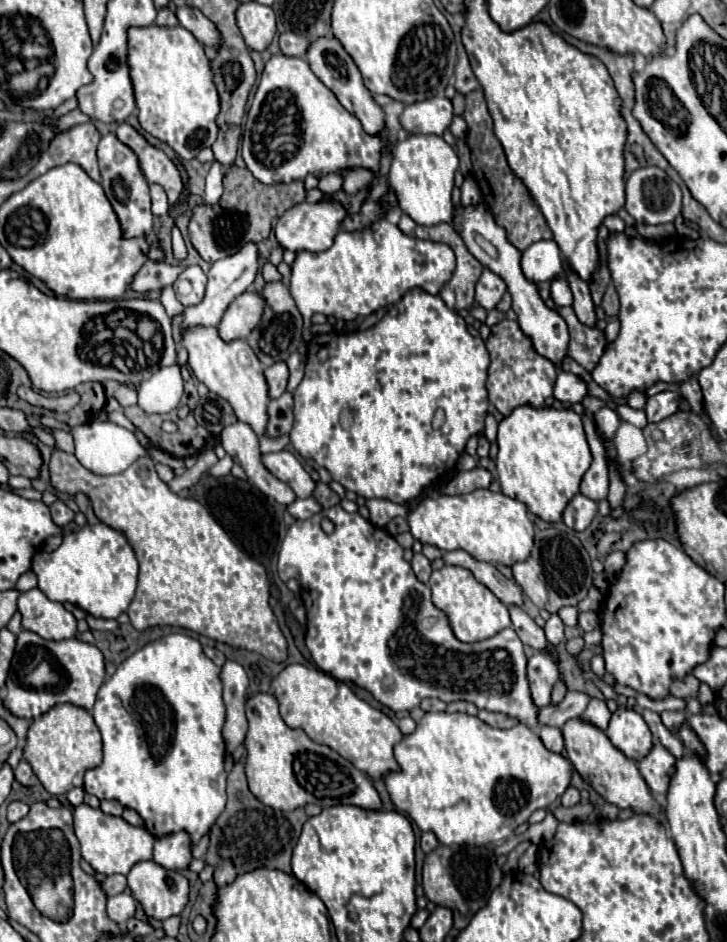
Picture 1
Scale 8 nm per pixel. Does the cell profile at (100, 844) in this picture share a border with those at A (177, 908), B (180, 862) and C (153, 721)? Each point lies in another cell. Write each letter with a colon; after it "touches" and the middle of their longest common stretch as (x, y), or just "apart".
A: touches (137, 864)
B: touches (153, 848)
C: touches (150, 832)

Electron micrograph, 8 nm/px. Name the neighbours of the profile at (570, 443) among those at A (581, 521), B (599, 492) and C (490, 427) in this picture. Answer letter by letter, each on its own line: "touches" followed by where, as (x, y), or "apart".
A: touches (568, 504)
B: touches (587, 443)
C: touches (497, 432)

